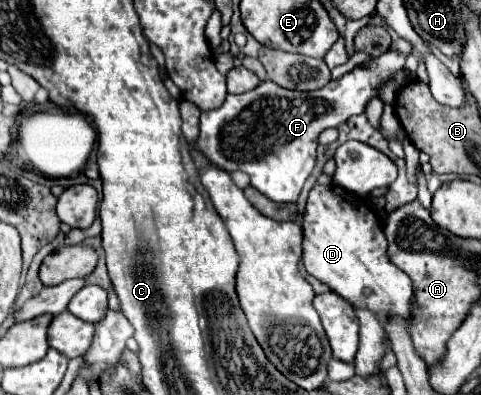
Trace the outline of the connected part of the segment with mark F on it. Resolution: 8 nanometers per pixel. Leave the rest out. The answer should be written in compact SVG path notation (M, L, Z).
M385 52L379 58L373 58L371 62L363 64L363 68L355 68L353 72L345 74L339 80L331 80L325 88L313 90L313 92L297 92L287 90L273 80L263 80L257 88L243 92L243 94L227 94L225 102L219 108L207 110L201 114L199 124L199 140L197 148L209 156L213 164L217 164L223 170L241 170L249 174L251 186L255 186L259 192L263 192L273 202L297 202L297 196L309 178L313 166L315 166L315 154L317 154L317 138L325 128L341 126L351 116L361 114L371 98L377 96L379 84L383 84L393 72L401 70L405 64L405 54L401 52Z

